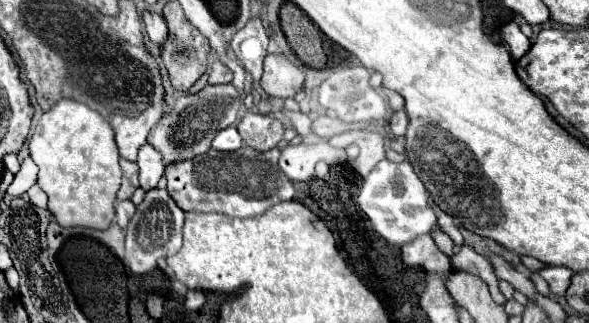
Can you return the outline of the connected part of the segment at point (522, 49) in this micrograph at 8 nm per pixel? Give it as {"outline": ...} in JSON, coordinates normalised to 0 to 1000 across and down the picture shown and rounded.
{"outline":[[[864,68],[851,87],[851,111],[857,124],[857,136],[864,142],[864,161],[874,186],[881,186],[885,173],[891,173],[898,161],[898,118],[881,93],[881,80],[874,68]]]}

